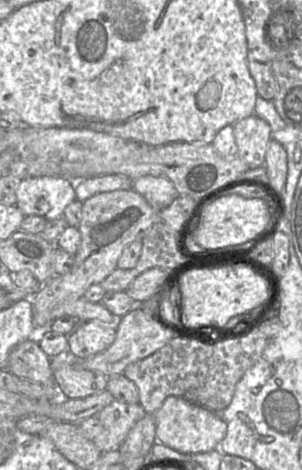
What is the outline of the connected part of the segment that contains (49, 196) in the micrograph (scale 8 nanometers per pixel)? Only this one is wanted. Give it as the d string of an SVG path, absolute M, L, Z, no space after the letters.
M33 177L18 180L16 207L24 216L37 215L46 220L63 217L65 208L76 200L75 182L67 177Z

